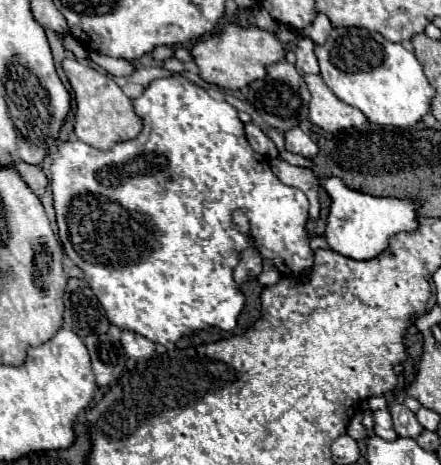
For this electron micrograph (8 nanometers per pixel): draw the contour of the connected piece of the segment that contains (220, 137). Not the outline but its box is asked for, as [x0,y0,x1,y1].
[49,75,313,349]

